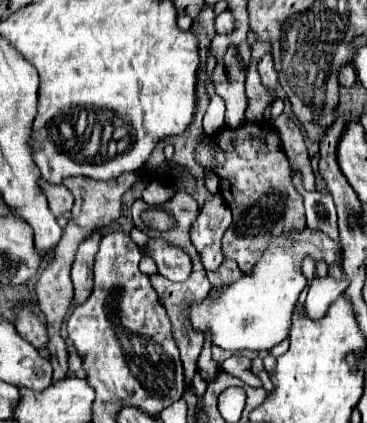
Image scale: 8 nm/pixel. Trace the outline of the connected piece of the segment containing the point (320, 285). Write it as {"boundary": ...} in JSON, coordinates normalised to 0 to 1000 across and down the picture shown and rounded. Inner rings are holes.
{"boundary":[[[856,657],[850,671],[845,671],[845,686],[839,686],[839,700],[834,700],[834,733],[839,733],[839,747],[877,747],[888,742],[888,728],[943,686],[948,676],[948,662],[932,657],[932,662],[910,662],[910,657]]]}

